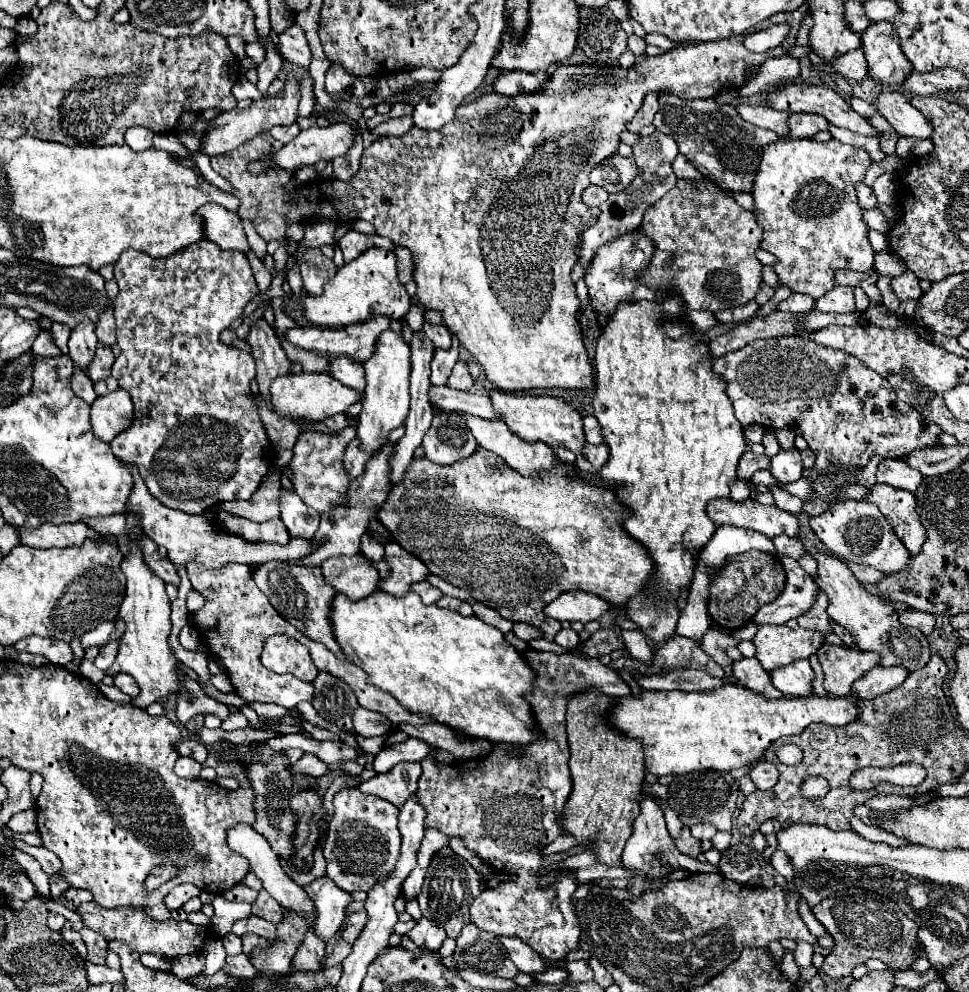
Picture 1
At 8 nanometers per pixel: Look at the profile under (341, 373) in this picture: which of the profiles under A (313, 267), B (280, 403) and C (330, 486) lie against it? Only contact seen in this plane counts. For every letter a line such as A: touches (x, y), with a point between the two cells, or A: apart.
A: apart
B: touches (345, 385)
C: apart

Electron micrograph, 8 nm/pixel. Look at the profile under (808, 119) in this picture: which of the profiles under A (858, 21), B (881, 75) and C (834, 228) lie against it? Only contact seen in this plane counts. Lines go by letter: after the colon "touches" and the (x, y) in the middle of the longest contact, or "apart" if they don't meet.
A: apart
B: apart
C: touches (799, 138)

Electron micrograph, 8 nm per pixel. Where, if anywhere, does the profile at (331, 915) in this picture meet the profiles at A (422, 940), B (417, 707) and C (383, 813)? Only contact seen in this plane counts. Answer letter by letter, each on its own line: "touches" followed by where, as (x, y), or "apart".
A: apart
B: apart
C: touches (336, 884)

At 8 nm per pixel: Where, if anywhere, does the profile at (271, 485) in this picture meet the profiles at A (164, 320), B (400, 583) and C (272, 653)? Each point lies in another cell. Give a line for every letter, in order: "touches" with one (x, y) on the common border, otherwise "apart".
A: touches (243, 499)
B: apart
C: apart

